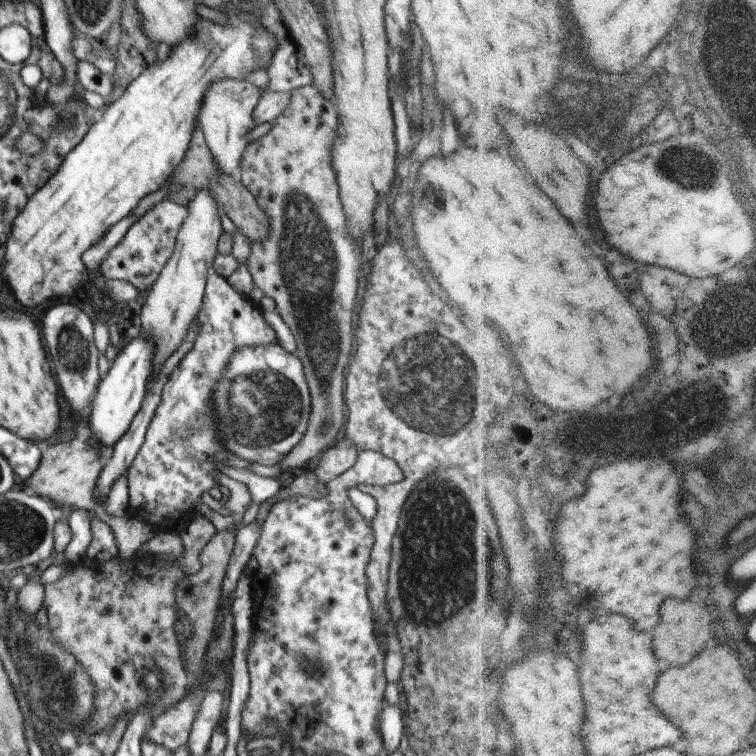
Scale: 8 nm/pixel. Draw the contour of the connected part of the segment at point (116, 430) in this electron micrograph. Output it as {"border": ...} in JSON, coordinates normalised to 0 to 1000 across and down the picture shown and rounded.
{"border":[[[189,444],[176,447],[175,451],[153,472],[140,497],[134,501],[126,525],[122,528],[118,569],[124,581],[126,591],[132,589],[148,590],[169,571],[176,553],[188,537],[192,521],[202,492],[202,454]]]}

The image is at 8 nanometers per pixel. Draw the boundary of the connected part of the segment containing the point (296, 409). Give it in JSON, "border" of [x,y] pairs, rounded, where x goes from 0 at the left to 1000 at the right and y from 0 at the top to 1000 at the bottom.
{"border":[[[368,452],[312,462],[300,479],[295,500],[286,504],[280,515],[279,532],[284,536],[287,566],[298,595],[328,611],[352,616],[368,614],[399,582],[411,546],[411,519],[402,483],[390,467],[378,464]]]}

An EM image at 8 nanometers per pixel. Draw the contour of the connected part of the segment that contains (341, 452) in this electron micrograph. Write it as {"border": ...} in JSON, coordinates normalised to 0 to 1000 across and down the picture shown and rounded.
{"border":[[[452,575],[444,590],[427,598],[415,627],[423,638],[437,643],[442,634],[468,616],[474,599],[472,593]]]}

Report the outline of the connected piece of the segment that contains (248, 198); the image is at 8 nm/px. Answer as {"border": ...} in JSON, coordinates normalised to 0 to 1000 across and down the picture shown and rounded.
{"border":[[[261,161],[255,169],[251,190],[238,217],[234,217],[226,238],[241,243],[242,247],[257,247],[262,253],[275,253],[284,261],[290,278],[295,279],[311,296],[313,304],[325,311],[332,320],[345,319],[354,310],[354,287],[343,274],[336,258],[320,243],[319,237],[310,237],[299,229],[287,228],[287,214],[283,212],[282,201],[276,197],[270,176]]]}

